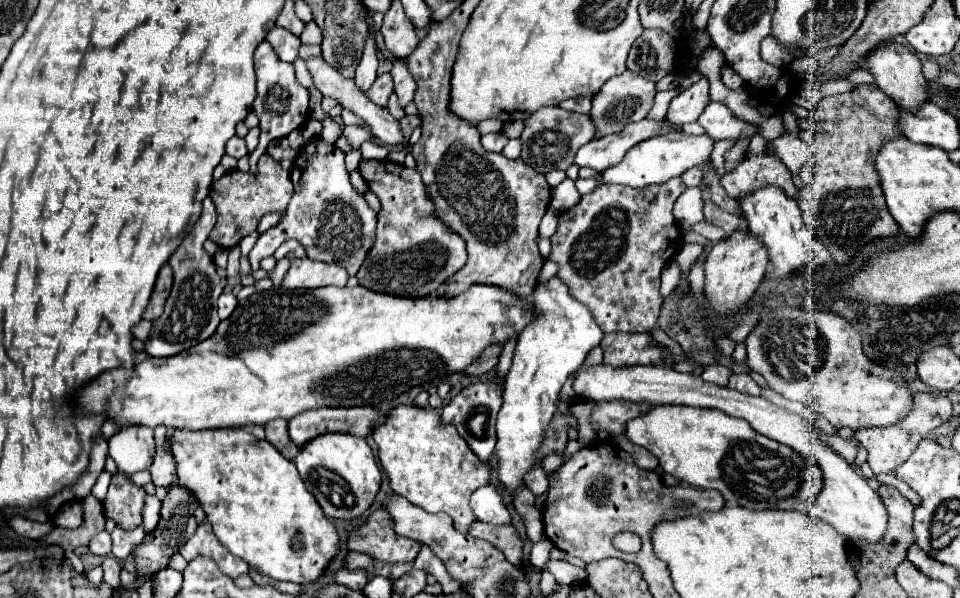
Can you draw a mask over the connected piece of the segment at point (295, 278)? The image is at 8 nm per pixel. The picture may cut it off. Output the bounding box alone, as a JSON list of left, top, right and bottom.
[283,258,349,288]

